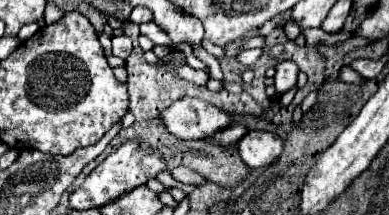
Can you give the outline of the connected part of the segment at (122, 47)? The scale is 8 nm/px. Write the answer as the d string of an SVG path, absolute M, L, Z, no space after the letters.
M114 36L112 38L112 54L118 56L118 58L128 58L132 52L132 40L128 36Z

